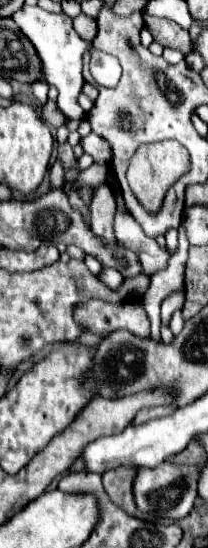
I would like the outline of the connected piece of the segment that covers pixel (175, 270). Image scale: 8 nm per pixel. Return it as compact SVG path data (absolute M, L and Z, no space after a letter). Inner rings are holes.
M180 226L178 231L179 245L177 251L170 257L165 270L159 271L157 275L151 277L151 285L149 285L147 293L141 299L135 301L137 305L141 305L145 309L147 317L151 321L151 335L157 341L161 339L159 337L159 325L161 325L159 305L161 305L161 299L165 299L175 289L184 288L184 274L190 244L187 240L185 229Z

